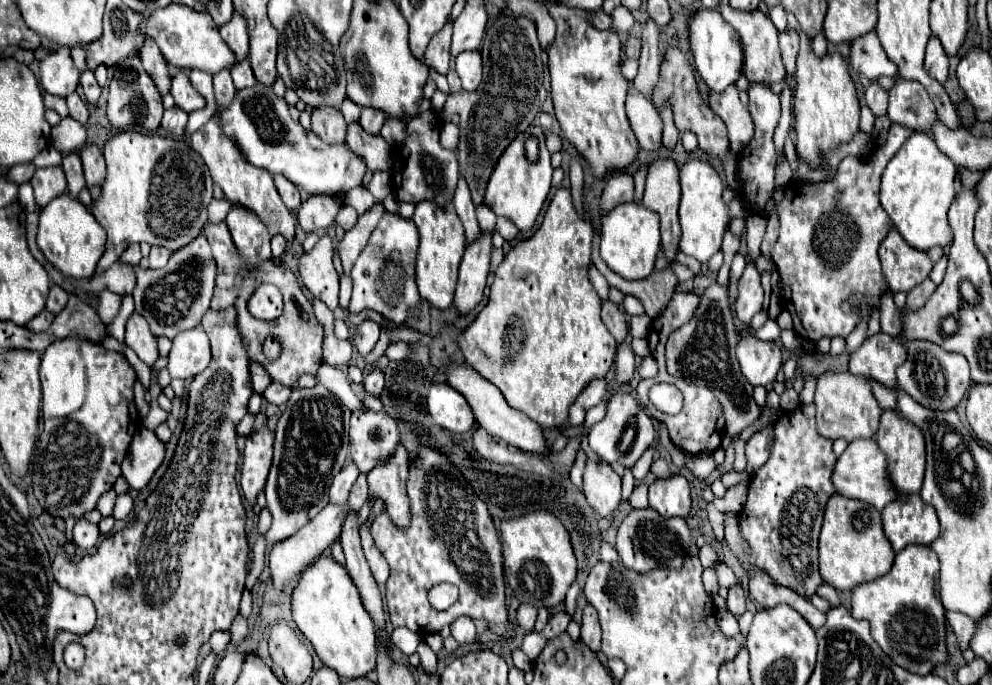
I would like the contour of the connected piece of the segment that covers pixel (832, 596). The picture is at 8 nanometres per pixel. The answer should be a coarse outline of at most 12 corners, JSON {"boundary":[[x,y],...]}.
{"boundary":[[819,585],[817,595],[839,605],[839,593],[831,585]]}

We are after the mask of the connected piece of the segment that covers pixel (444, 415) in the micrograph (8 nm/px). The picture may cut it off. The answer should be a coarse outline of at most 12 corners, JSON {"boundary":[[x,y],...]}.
{"boundary":[[447,383],[429,387],[437,425],[467,433],[475,417],[465,397]]}

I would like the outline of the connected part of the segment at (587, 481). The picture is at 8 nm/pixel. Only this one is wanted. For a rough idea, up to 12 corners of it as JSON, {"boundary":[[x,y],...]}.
{"boundary":[[587,461],[583,493],[611,519],[623,505],[621,477],[607,465]]}

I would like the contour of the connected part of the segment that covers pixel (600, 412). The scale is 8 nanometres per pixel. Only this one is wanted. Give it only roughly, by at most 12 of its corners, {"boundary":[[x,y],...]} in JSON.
{"boundary":[[607,403],[595,405],[587,411],[585,427],[589,429],[601,417],[605,417]]}

